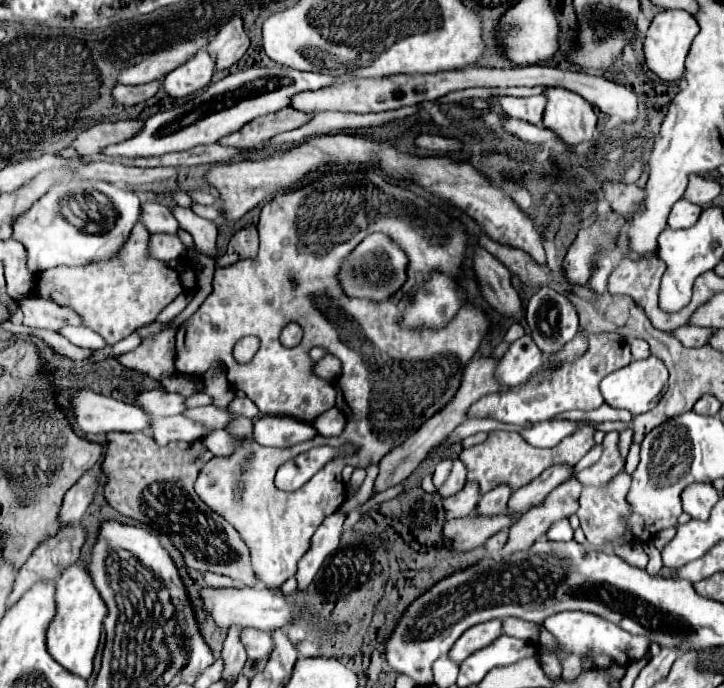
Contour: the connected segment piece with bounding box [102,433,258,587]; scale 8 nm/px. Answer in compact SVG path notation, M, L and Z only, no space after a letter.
M110 433L106 459L102 463L104 471L108 473L104 495L108 503L122 515L168 535L184 555L188 567L200 573L212 571L228 575L248 587L254 587L258 585L258 577L252 569L250 551L242 537L222 515L208 509L194 491L194 481L202 469L200 457L206 451L208 449L202 441L160 447L154 437L146 433Z

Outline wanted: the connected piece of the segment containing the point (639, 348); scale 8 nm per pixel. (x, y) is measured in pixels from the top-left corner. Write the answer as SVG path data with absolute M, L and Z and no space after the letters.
M630 339L629 345L633 360L646 359L650 355L650 347L642 339Z

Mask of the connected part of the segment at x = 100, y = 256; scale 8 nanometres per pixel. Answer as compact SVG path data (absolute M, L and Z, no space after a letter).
M70 181L52 187L38 199L28 213L12 225L14 239L28 251L28 267L34 273L58 265L90 265L98 261L114 261L126 245L130 229L140 221L142 201L134 191L118 189L106 181Z

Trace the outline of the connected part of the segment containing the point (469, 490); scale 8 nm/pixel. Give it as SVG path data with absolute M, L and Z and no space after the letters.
M468 481L462 491L454 493L452 497L446 499L446 519L466 517L466 515L474 513L480 497L482 497L480 485L476 481Z

